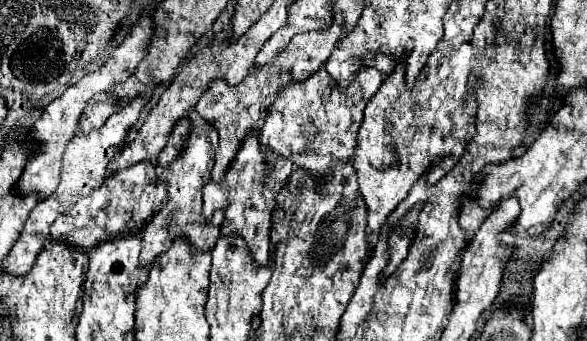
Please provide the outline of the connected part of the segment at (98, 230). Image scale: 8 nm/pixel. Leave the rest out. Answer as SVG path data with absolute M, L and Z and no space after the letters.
M138 162L130 168L116 170L110 174L100 188L96 188L90 196L80 198L74 208L66 214L60 214L50 226L52 238L62 238L70 242L70 246L78 246L82 250L90 250L104 240L142 230L142 226L164 206L168 198L166 184L156 184L158 172L152 162Z

